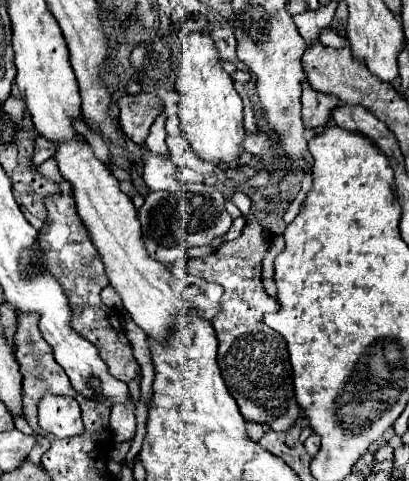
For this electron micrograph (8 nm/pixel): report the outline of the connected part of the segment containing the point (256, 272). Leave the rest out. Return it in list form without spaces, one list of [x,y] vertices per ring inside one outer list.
[[[250,218],[240,238],[226,242],[216,248],[208,258],[188,260],[192,276],[200,276],[208,282],[216,282],[224,288],[222,310],[216,314],[212,326],[218,334],[218,366],[222,378],[234,396],[240,414],[248,422],[266,424],[274,432],[286,432],[300,418],[300,404],[294,398],[292,366],[284,338],[268,328],[262,316],[270,310],[280,310],[280,304],[266,294],[260,272],[262,258],[272,244],[272,232],[266,230],[258,220]]]

